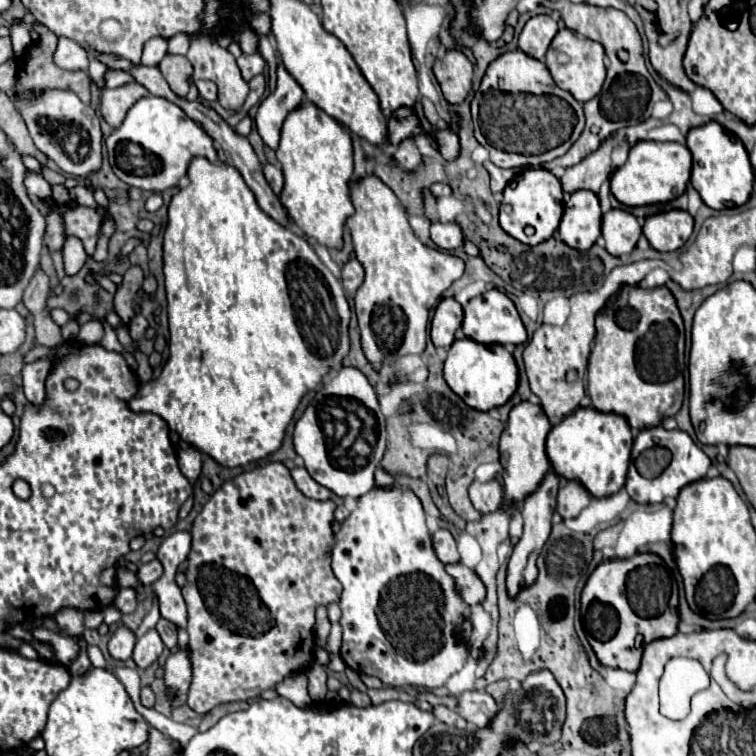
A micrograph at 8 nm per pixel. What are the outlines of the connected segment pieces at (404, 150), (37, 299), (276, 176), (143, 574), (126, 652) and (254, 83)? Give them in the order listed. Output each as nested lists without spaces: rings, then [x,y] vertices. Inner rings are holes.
[[[406,139],[400,143],[398,151],[394,153],[394,159],[408,171],[414,171],[414,169],[420,169],[422,167],[422,155],[420,151],[416,149],[414,141],[412,139]]]
[[[38,269],[36,275],[32,277],[30,285],[26,287],[22,301],[24,301],[24,305],[26,305],[28,309],[46,309],[44,303],[46,303],[46,299],[48,299],[48,293],[50,293],[48,275],[46,275],[42,269]]]
[[[270,163],[264,165],[264,177],[268,181],[268,185],[272,187],[272,191],[278,195],[282,191],[282,185],[284,185],[284,177],[282,177],[282,171]]]
[[[154,559],[150,563],[144,563],[144,565],[138,567],[138,577],[144,583],[144,587],[148,587],[150,583],[154,583],[160,575],[162,575],[162,567],[160,567],[158,559]]]
[[[120,627],[108,641],[108,653],[118,661],[128,661],[134,651],[136,637],[128,627]]]
[[[264,75],[252,77],[252,79],[250,79],[250,95],[248,95],[246,103],[244,103],[244,109],[248,111],[252,105],[256,105],[256,103],[262,99],[264,91],[266,91],[266,79],[264,79]]]

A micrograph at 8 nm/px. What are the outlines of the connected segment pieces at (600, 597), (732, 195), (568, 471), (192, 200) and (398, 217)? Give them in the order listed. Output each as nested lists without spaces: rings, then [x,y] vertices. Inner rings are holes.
[[[636,553],[630,559],[608,559],[602,561],[592,575],[588,577],[584,589],[582,589],[582,621],[584,621],[584,629],[588,635],[588,641],[592,645],[592,649],[596,651],[598,659],[602,665],[608,667],[618,667],[618,669],[626,669],[626,671],[638,671],[640,667],[640,657],[642,657],[642,647],[636,647],[636,637],[640,635],[642,641],[650,643],[654,639],[662,639],[662,637],[672,637],[678,631],[678,585],[672,579],[668,567],[664,565],[664,561],[654,555],[654,553]],[[640,583],[640,607],[644,607],[642,611],[648,615],[638,613],[638,609],[634,611],[634,607],[630,605],[628,597],[626,597],[626,585]]]
[[[716,121],[694,127],[686,135],[686,147],[692,153],[692,173],[690,183],[700,193],[702,201],[712,209],[726,209],[744,205],[754,187],[754,171],[744,145],[732,139],[730,133]]]
[[[578,407],[548,433],[546,451],[552,469],[566,479],[580,479],[594,497],[608,497],[624,487],[630,465],[632,431],[628,421],[616,413],[602,413],[594,407]]]
[[[196,157],[188,169],[190,185],[180,189],[178,195],[172,197],[168,207],[168,227],[164,233],[164,275],[166,275],[166,298],[169,322],[169,351],[168,361],[158,379],[144,383],[138,395],[130,401],[134,411],[152,411],[160,415],[172,431],[176,431],[186,443],[194,445],[198,451],[210,455],[222,467],[242,467],[252,461],[264,459],[270,453],[278,451],[286,427],[290,425],[300,399],[318,387],[326,375],[342,367],[342,359],[350,351],[350,337],[348,337],[348,323],[350,323],[350,305],[346,301],[342,283],[330,273],[330,269],[318,259],[314,249],[308,241],[296,235],[292,229],[282,227],[272,217],[268,217],[256,203],[252,191],[244,183],[242,175],[228,163],[208,163],[208,159]]]
[[[376,175],[352,179],[350,201],[356,213],[348,217],[346,225],[352,233],[356,259],[366,271],[366,279],[354,299],[362,349],[368,361],[380,369],[386,355],[420,355],[424,351],[428,313],[440,295],[462,277],[464,261],[452,253],[426,247],[414,235],[398,197]]]

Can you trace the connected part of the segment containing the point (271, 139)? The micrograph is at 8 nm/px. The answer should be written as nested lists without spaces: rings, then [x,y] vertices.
[[[278,61],[278,85],[274,93],[270,93],[258,109],[256,115],[256,125],[260,131],[260,137],[264,143],[272,149],[278,149],[280,143],[280,131],[282,123],[292,113],[298,109],[304,101],[304,89],[296,83],[296,79],[284,69],[284,65]]]

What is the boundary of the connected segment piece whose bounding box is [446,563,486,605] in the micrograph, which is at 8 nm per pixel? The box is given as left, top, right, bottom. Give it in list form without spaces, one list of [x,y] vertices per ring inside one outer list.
[[[454,563],[454,565],[446,565],[446,571],[456,579],[458,589],[468,605],[476,605],[486,599],[486,587],[474,569],[468,569],[462,563]]]

